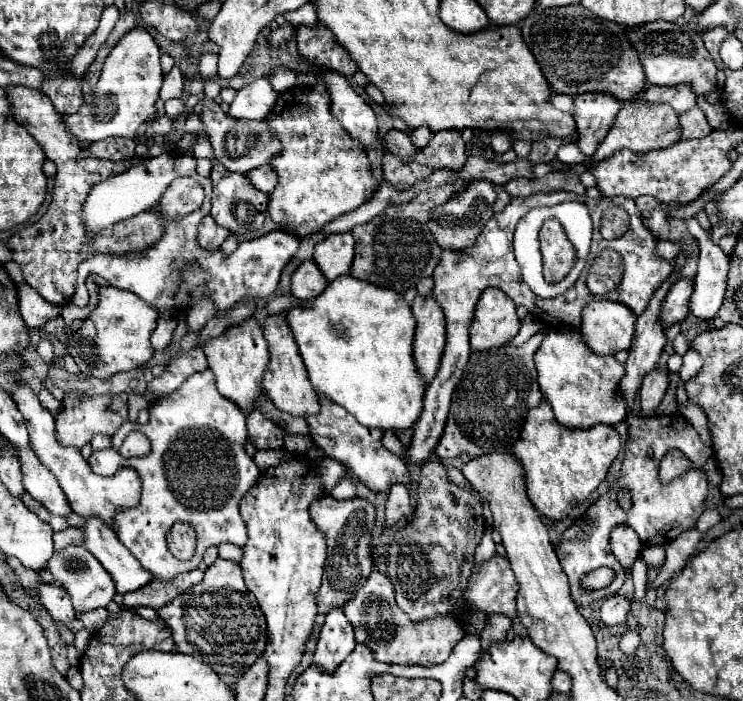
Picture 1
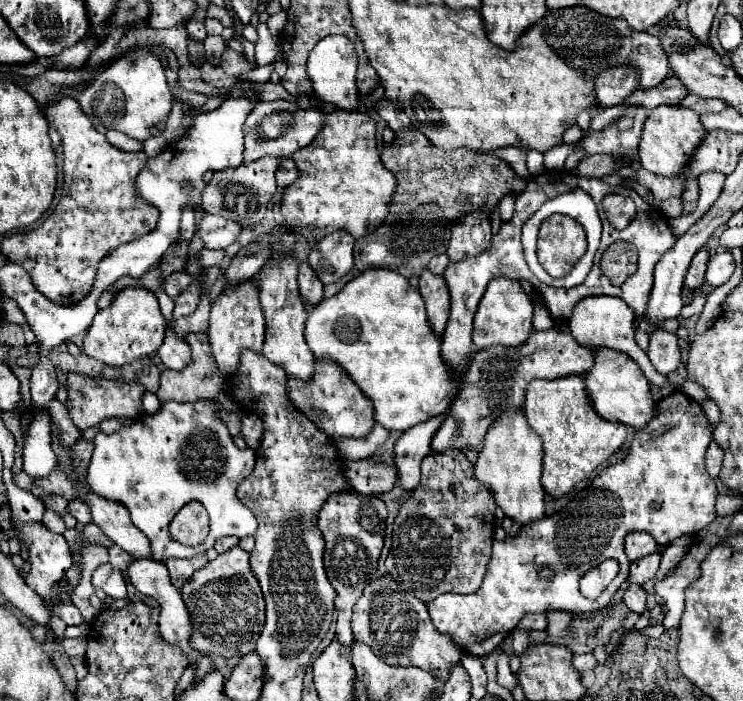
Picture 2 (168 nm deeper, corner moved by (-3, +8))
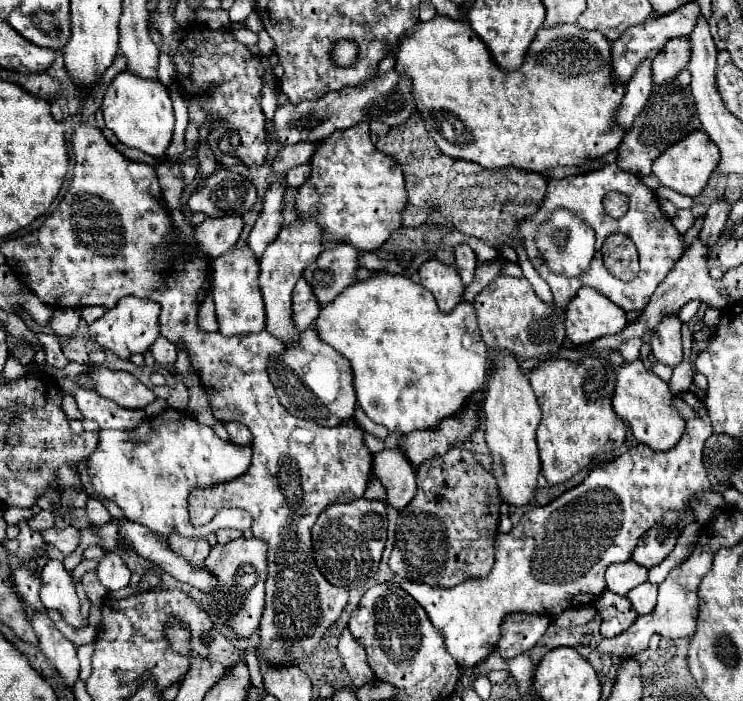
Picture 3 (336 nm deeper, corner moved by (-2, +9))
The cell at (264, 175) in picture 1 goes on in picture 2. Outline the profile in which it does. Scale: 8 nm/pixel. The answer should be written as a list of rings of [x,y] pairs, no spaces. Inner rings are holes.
[[[284,159],[282,161],[282,169],[278,169],[276,173],[276,181],[280,187],[288,187],[290,183],[294,183],[298,177],[298,167],[292,159]]]

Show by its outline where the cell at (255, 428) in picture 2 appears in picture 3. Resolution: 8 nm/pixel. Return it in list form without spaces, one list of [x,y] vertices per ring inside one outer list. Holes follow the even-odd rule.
[[[229,422],[229,424],[225,424],[225,428],[235,444],[243,444],[243,446],[251,444],[251,432],[249,432],[249,428],[245,428],[245,424]]]

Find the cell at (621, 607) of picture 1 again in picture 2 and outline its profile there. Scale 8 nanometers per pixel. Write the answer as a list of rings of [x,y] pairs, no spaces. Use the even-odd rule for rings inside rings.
[[[628,585],[626,593],[624,593],[624,603],[630,611],[640,615],[646,611],[646,597],[648,597],[648,593],[640,585]]]

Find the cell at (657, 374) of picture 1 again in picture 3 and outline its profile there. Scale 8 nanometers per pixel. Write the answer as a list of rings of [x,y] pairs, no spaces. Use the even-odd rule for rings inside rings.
[[[665,316],[651,340],[651,354],[657,362],[675,368],[681,364],[681,322],[677,316]]]

